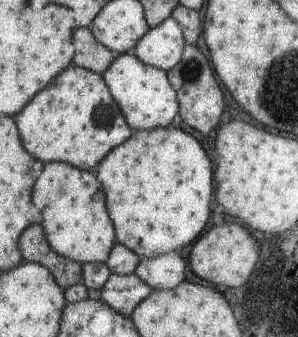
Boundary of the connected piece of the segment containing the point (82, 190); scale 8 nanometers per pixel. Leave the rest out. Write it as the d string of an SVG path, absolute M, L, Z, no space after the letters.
M65 163L45 165L33 187L33 203L41 209L43 231L51 249L77 263L104 263L117 243L109 211L105 207L105 191L91 171L81 171Z

